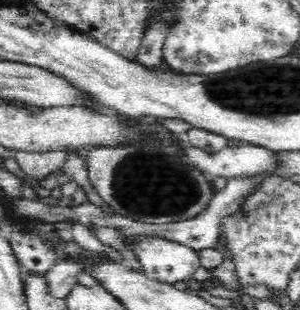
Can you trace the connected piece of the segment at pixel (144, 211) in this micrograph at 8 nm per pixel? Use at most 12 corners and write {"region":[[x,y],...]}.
{"region":[[111,112],[95,144],[91,186],[125,218],[171,224],[215,198],[163,118]]}

